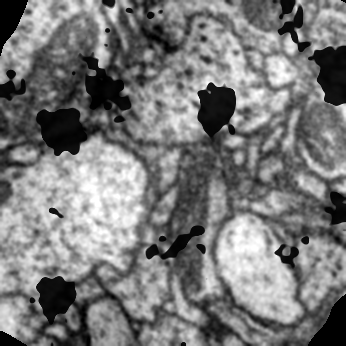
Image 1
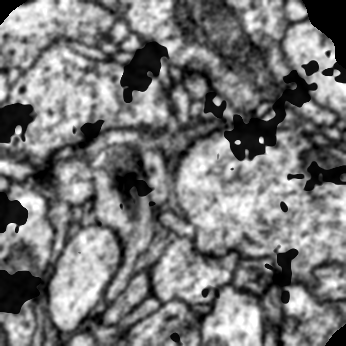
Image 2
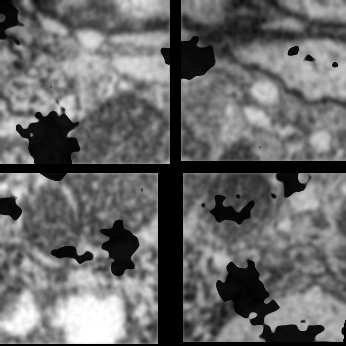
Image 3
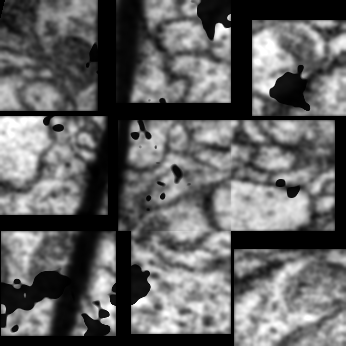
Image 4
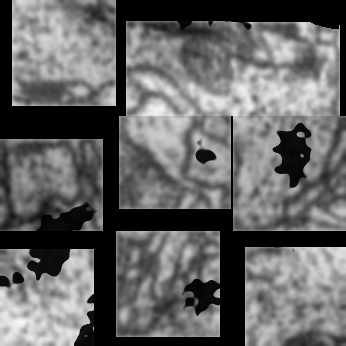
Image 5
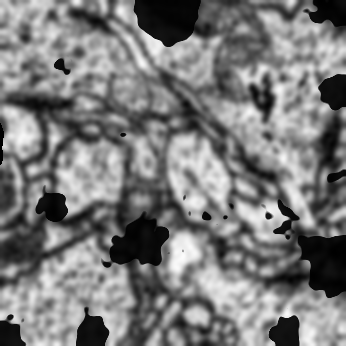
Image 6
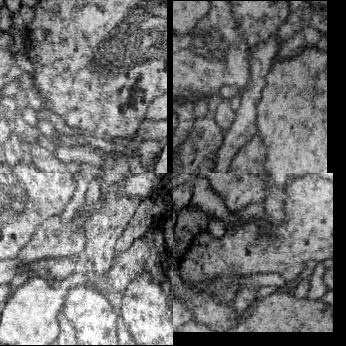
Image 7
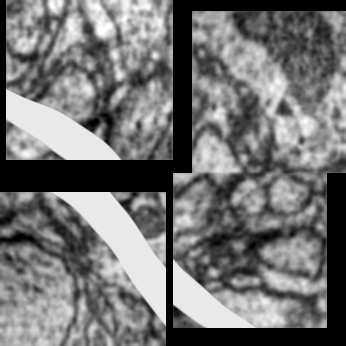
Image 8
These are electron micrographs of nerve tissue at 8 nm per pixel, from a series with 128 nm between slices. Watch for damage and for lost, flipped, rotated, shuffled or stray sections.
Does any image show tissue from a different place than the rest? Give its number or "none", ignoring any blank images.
3

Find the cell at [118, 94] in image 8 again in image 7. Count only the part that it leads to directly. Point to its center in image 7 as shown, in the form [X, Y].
[302, 16]

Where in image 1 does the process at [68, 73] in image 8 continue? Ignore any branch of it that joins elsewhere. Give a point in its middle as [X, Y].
[141, 291]

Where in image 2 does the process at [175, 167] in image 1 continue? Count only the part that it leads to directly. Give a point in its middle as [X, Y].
[155, 165]

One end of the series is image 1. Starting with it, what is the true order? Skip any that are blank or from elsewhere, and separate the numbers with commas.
1, 2, 4, 5, 6, 7, 8

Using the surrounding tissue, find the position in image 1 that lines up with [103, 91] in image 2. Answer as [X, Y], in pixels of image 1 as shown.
[178, 87]

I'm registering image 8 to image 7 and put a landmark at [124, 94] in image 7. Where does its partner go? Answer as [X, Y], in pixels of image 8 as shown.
[289, 102]

